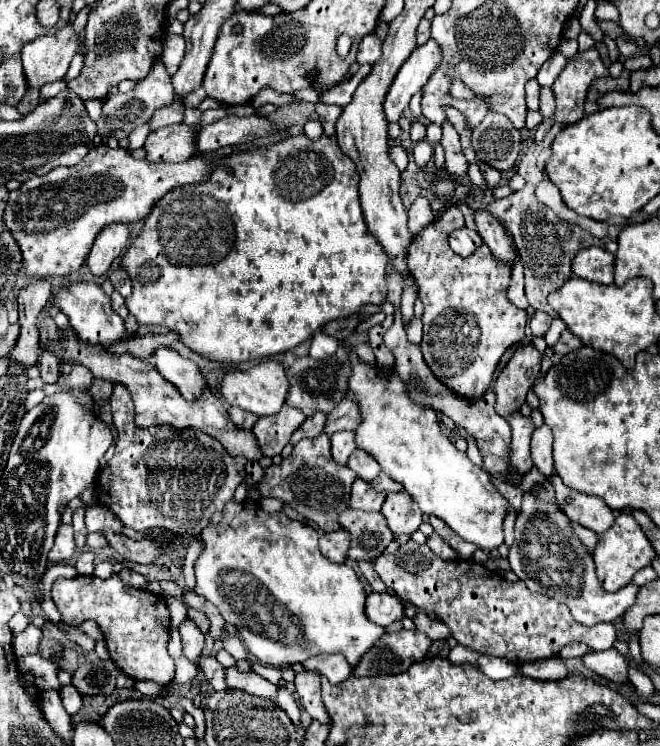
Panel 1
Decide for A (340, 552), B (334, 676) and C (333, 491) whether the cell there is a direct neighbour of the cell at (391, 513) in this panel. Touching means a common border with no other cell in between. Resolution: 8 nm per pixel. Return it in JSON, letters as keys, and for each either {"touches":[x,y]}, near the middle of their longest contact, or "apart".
{"A":"apart","B":"apart","C":"apart"}

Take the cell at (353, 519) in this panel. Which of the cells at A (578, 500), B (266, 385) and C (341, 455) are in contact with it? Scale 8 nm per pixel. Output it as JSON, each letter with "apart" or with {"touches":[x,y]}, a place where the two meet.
{"A":"apart","B":"apart","C":"apart"}

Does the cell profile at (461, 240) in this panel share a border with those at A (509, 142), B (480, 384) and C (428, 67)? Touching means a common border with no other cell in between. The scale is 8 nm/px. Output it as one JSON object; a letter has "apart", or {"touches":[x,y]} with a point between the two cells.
{"A":"apart","B":{"touches":[454,251]},"C":"apart"}

